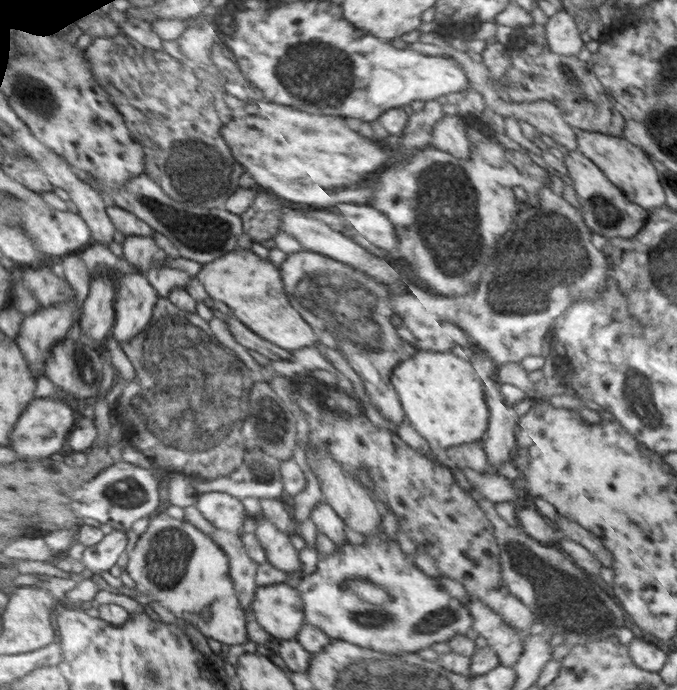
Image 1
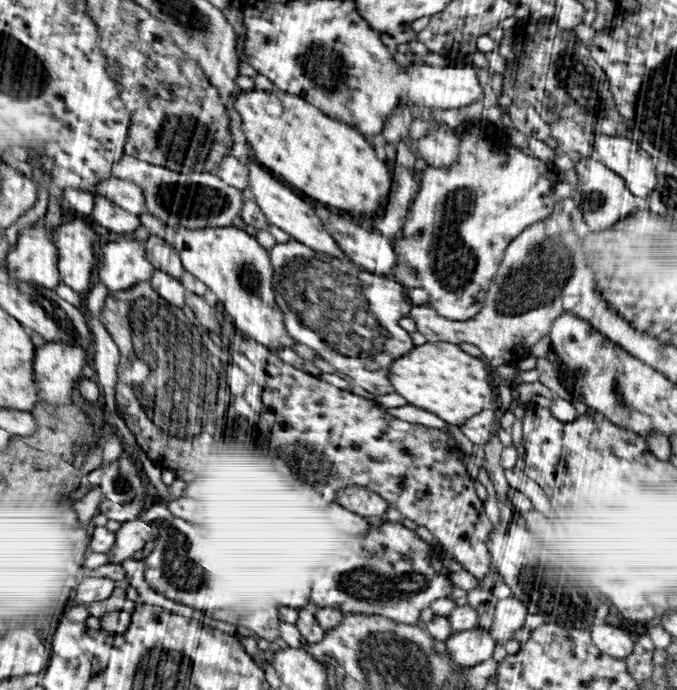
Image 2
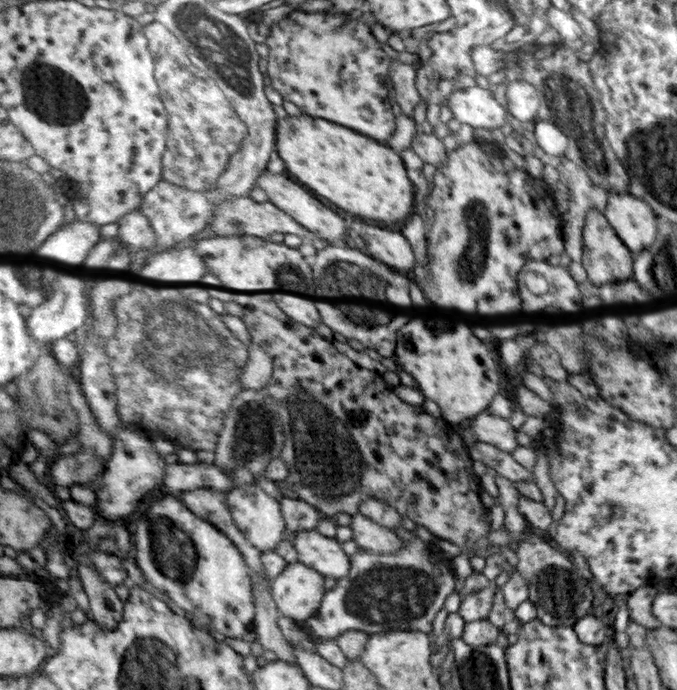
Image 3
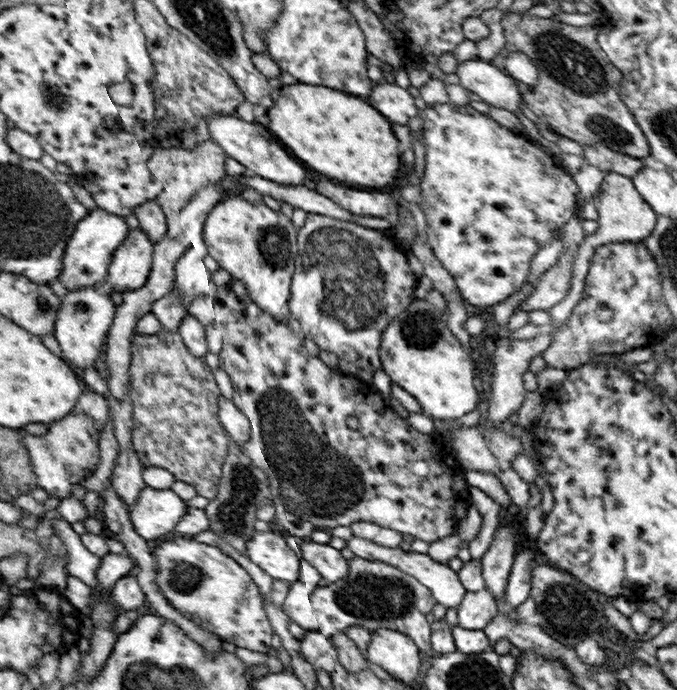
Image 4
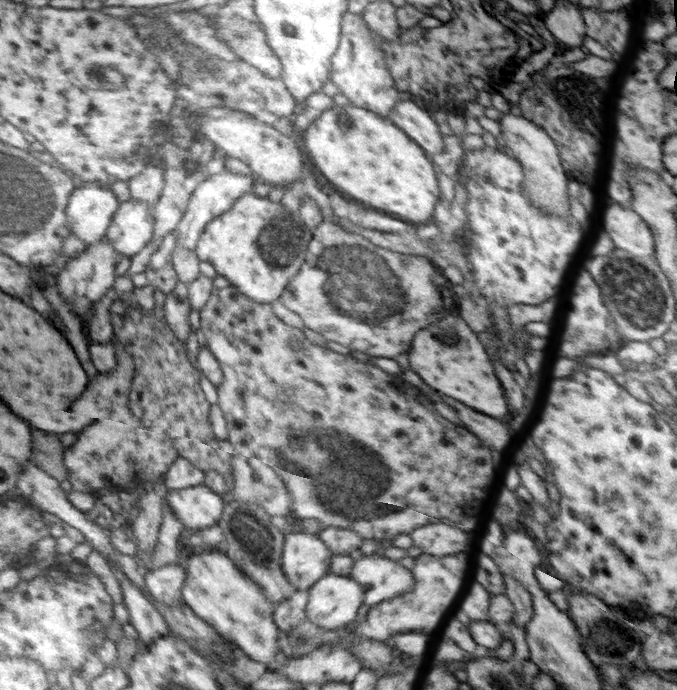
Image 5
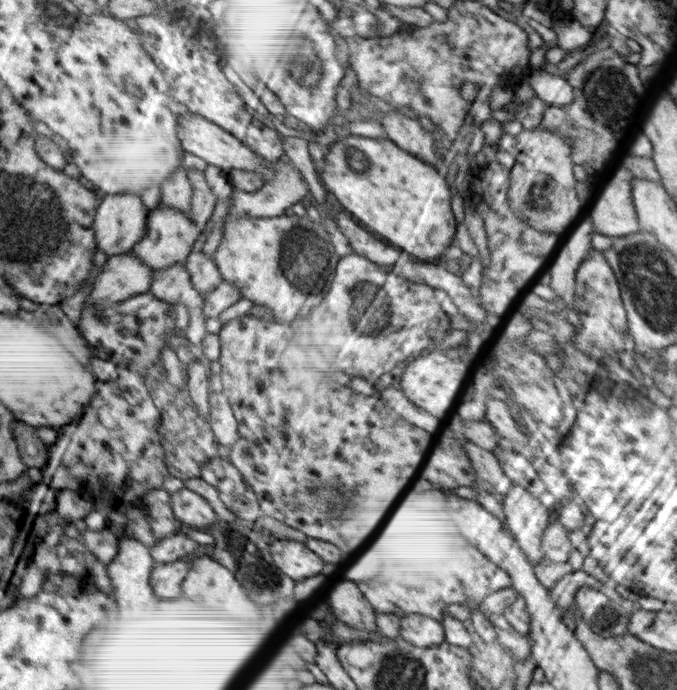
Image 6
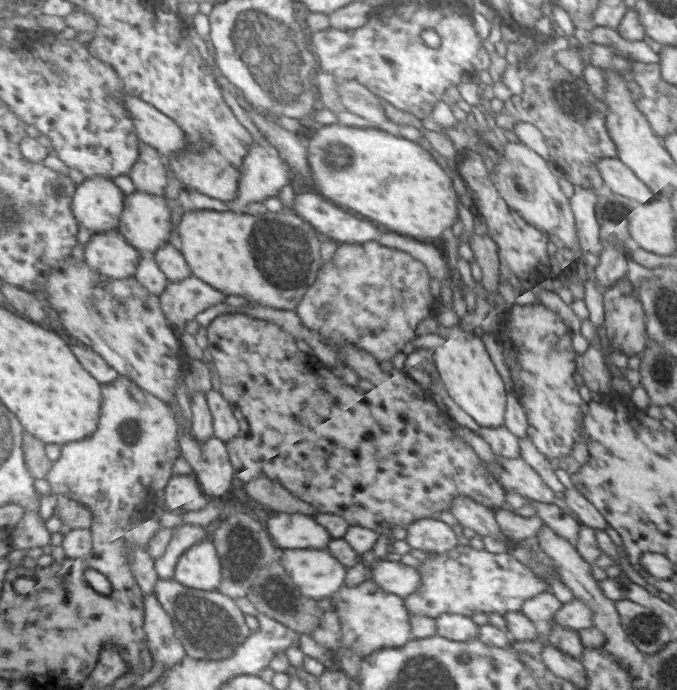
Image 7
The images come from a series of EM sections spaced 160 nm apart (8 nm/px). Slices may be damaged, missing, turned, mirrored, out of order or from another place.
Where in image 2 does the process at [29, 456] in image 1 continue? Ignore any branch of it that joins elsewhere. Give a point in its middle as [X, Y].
[59, 369]

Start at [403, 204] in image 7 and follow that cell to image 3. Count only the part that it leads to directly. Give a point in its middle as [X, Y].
[355, 172]

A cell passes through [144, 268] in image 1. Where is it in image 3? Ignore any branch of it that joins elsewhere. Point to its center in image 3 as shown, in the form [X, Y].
[135, 229]

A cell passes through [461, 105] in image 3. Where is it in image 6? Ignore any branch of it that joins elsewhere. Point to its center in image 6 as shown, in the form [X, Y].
[541, 185]

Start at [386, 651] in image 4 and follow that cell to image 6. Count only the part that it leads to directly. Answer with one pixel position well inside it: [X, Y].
[422, 631]

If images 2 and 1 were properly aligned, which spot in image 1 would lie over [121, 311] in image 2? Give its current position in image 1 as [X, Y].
[141, 340]

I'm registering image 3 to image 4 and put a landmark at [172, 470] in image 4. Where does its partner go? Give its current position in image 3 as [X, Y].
[167, 427]

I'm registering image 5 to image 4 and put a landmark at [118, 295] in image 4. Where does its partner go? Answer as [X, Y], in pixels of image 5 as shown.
[108, 270]

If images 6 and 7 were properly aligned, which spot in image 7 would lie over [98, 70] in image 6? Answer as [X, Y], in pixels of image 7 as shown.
[75, 82]

